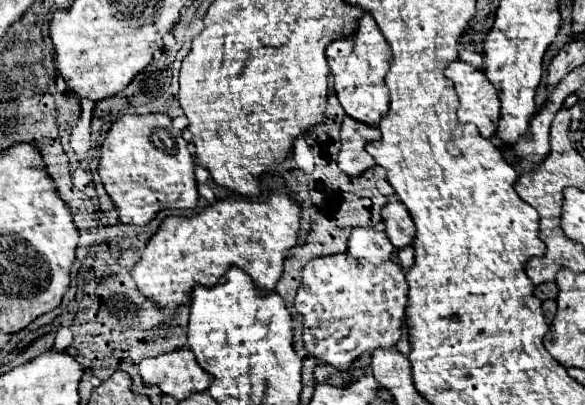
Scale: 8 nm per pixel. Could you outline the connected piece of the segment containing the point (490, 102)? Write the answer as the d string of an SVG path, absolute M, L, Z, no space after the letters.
M453 61L445 67L445 75L455 83L455 91L457 91L457 97L459 97L459 111L457 111L457 117L459 121L463 123L473 123L479 133L483 137L493 137L493 131L497 127L497 119L499 119L499 95L497 95L497 89L493 87L493 83L485 77L483 71L475 69L473 65L469 63L463 63L463 61Z

